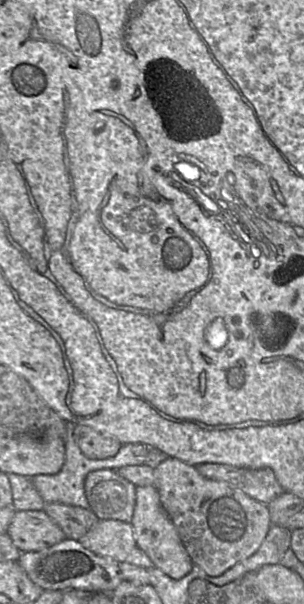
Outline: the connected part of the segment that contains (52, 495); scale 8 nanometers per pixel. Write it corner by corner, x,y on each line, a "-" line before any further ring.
66,422
65,434
65,460
59,472
56,474
39,474
31,477
31,481
43,498
45,503
61,503
65,505
79,506
90,510
89,503
84,492
84,481
88,473
99,469
117,470
127,465
141,465
146,463
153,469
169,456
159,449
149,448
145,450
144,456
135,456
132,452
132,444
121,444
120,449
113,457
106,459
89,459
80,450
73,438
73,429
75,424

